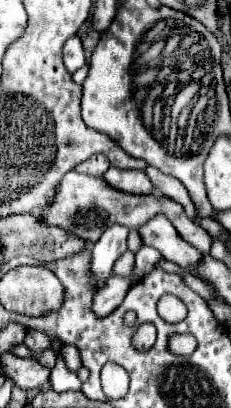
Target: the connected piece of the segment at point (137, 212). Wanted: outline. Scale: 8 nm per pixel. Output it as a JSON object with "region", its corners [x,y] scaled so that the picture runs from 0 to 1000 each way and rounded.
{"region":[[[290,422],[255,456],[238,461],[238,475],[221,485],[221,500],[160,515],[160,534],[186,549],[247,554],[316,578],[342,578],[377,593],[429,588],[446,564],[463,564],[481,549],[541,549],[550,559],[593,559],[619,544],[636,544],[654,529],[706,520],[740,549],[766,559],[775,578],[810,588],[827,603],[844,603],[861,618],[905,618],[913,608],[913,578],[870,554],[844,554],[792,520],[792,505],[758,490],[706,480],[706,490],[671,490],[671,480],[550,480],[541,471],[498,471],[463,451],[446,451],[446,436],[403,436],[342,422]]]}

